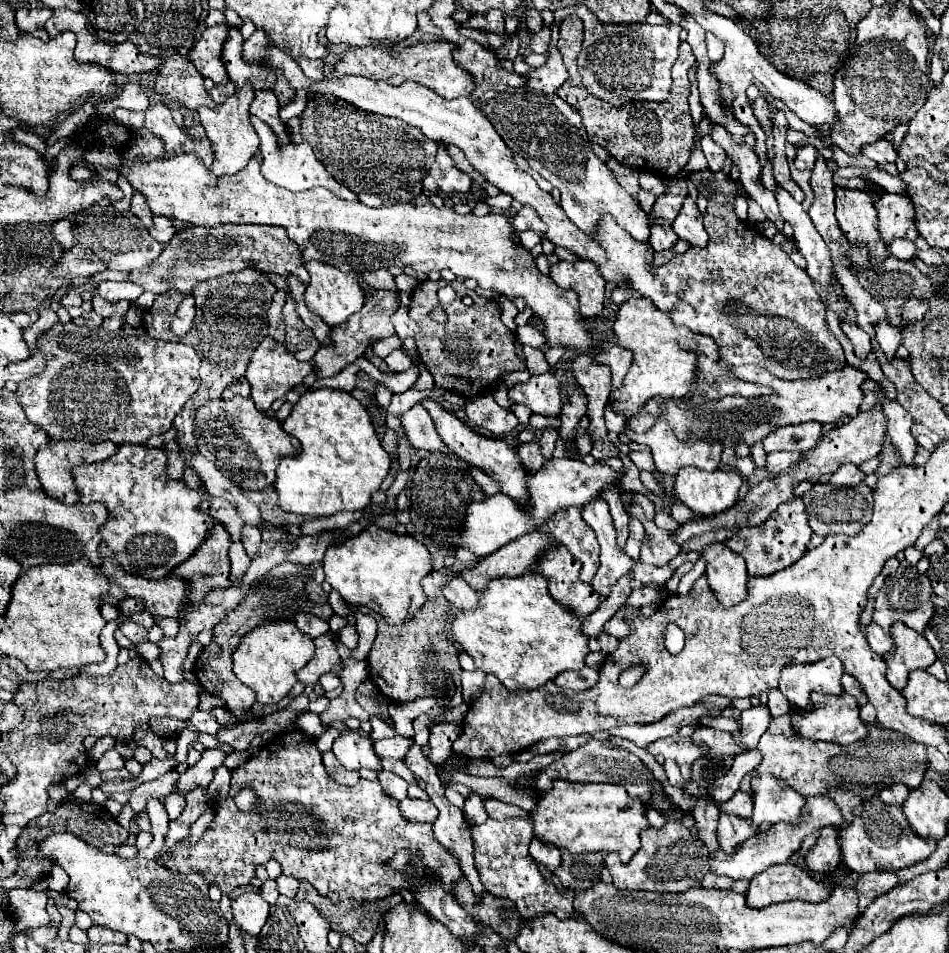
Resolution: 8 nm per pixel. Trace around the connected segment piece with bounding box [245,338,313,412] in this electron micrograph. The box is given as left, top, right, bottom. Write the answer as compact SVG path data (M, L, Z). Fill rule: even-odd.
M265 338L259 348L253 352L245 378L251 384L251 398L255 400L257 410L267 412L273 402L283 400L283 396L293 390L297 384L301 384L305 380L305 376L309 376L313 372L313 364L311 362L299 362L297 358L293 358L293 354L289 354L285 350L285 346L281 346L279 342L275 342L273 338Z

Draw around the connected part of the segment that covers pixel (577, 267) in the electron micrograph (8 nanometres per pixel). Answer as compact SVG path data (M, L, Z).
M557 262L551 266L551 278L563 290L575 290L579 296L579 312L583 318L593 318L603 310L605 280L593 262Z

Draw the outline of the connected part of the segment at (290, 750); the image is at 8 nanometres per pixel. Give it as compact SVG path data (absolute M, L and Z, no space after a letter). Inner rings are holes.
M303 730L277 734L259 754L233 770L227 798L211 804L211 808L215 816L199 842L191 848L177 850L165 862L165 868L197 872L207 886L217 884L223 894L231 894L239 886L249 886L255 878L255 868L273 858L283 866L285 874L293 874L297 880L309 880L331 902L351 898L363 904L383 900L401 890L411 892L405 874L389 868L389 858L399 850L417 852L411 866L425 868L449 894L455 894L455 884L463 878L457 858L433 838L431 826L403 818L399 802L387 796L379 782L359 780L349 788L331 780L321 762L315 738ZM243 788L251 788L259 798L255 812L243 814L235 808L235 796Z

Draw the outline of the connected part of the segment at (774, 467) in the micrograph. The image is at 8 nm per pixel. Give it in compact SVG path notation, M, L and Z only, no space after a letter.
M773 452L773 454L767 454L767 472L771 474L777 474L777 472L785 472L789 470L791 464L795 464L797 460L801 458L801 454L795 454L795 452Z

